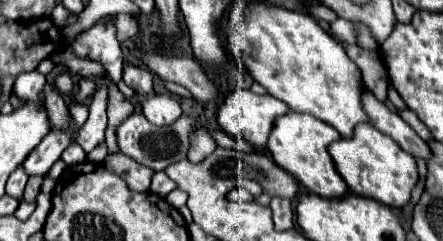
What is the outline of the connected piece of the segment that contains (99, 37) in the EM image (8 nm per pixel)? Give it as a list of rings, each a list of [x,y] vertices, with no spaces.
[[[106,16],[104,24],[96,24],[90,30],[82,32],[72,42],[72,48],[82,58],[102,62],[108,76],[118,82],[122,78],[122,52],[116,38],[116,27],[110,20],[112,16]]]

